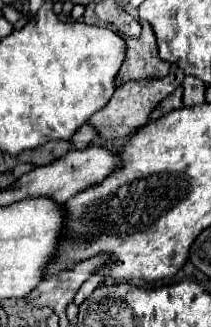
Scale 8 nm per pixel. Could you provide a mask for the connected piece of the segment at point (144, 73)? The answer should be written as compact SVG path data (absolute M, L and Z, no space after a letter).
M143 25L139 37L125 37L125 61L115 77L115 85L141 79L159 79L167 73L169 67L157 55L157 43L151 25Z

